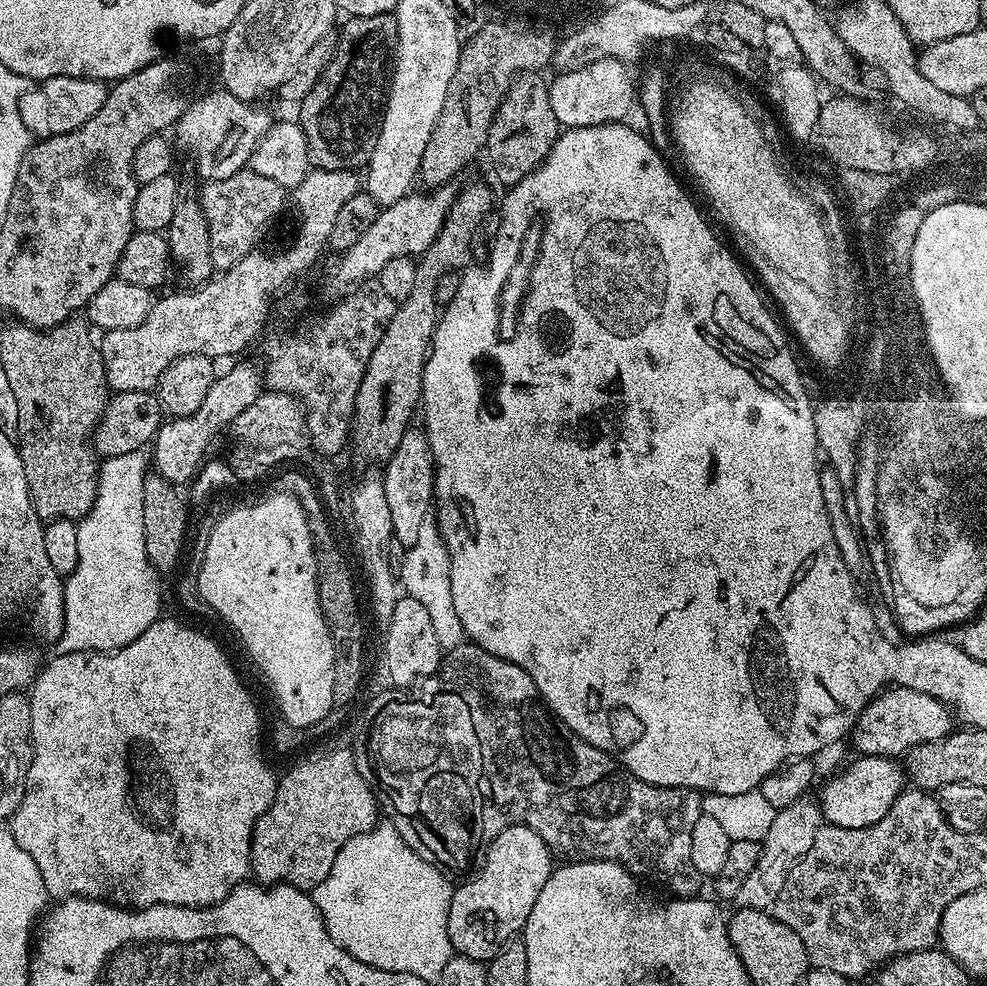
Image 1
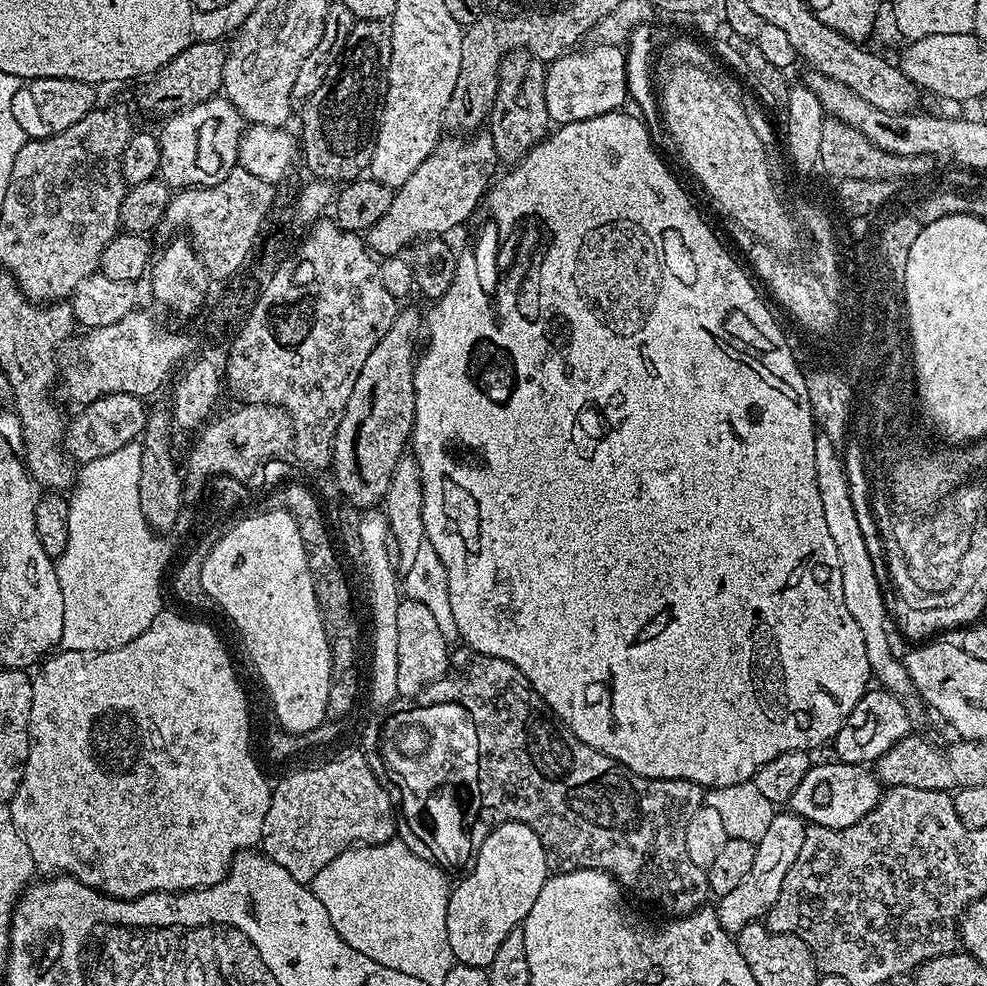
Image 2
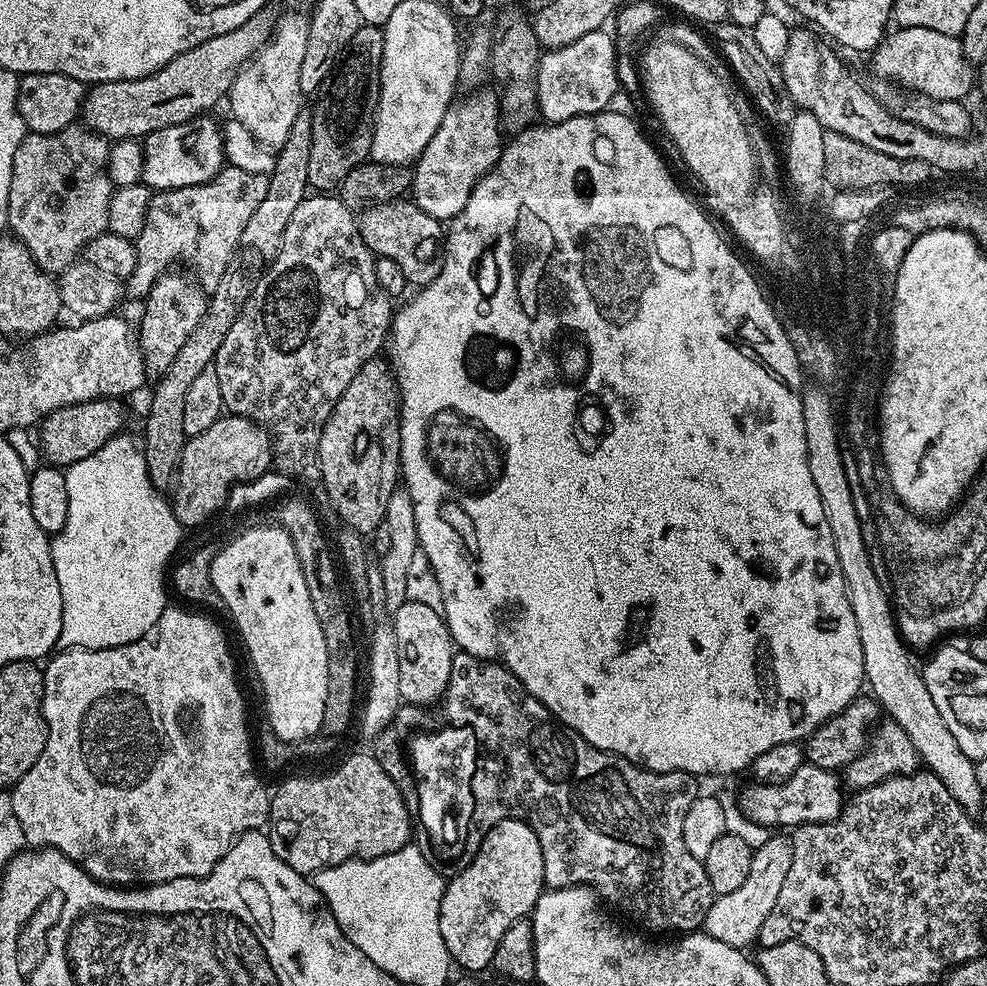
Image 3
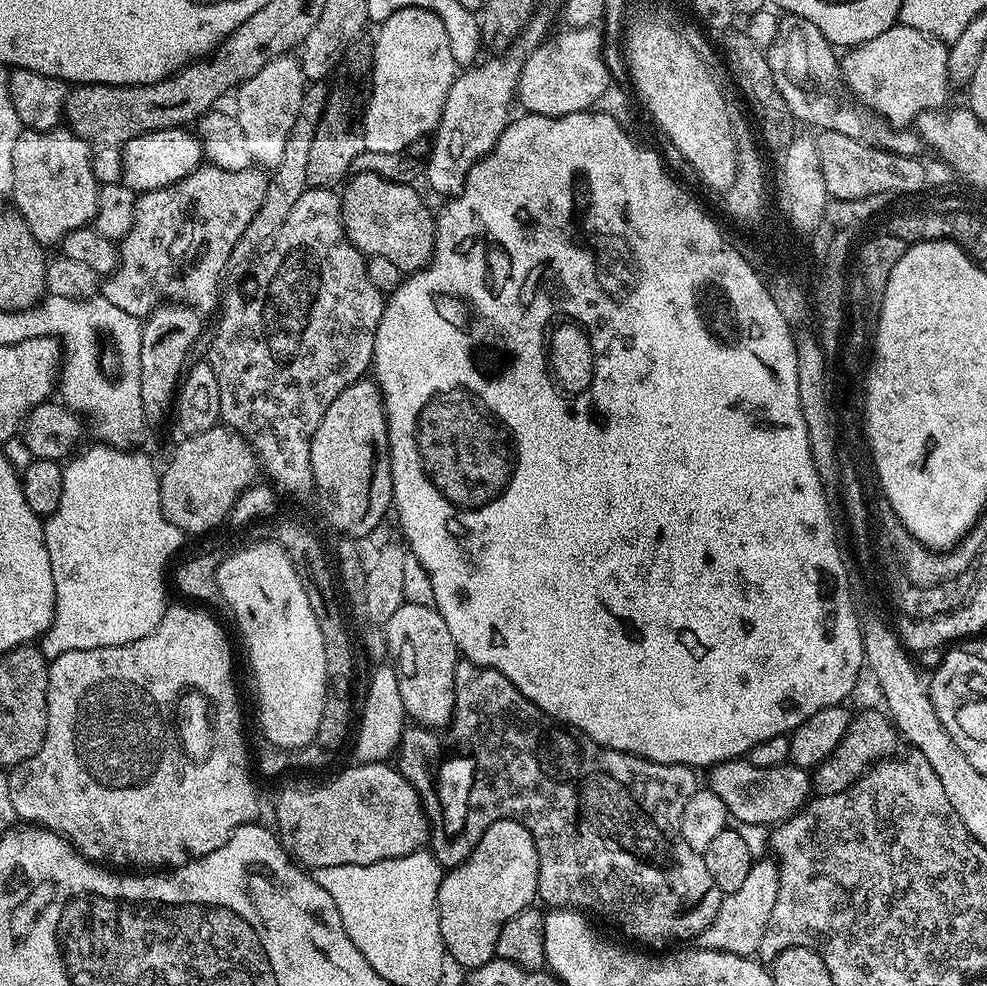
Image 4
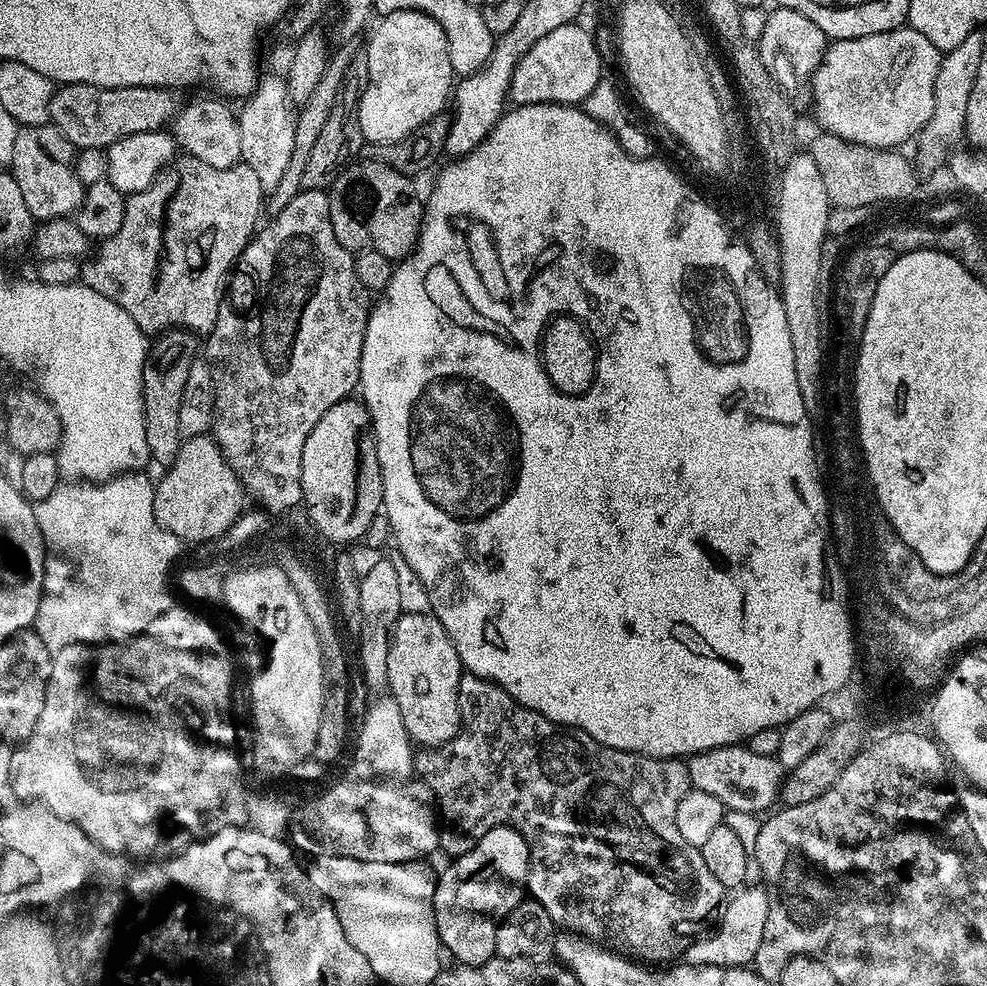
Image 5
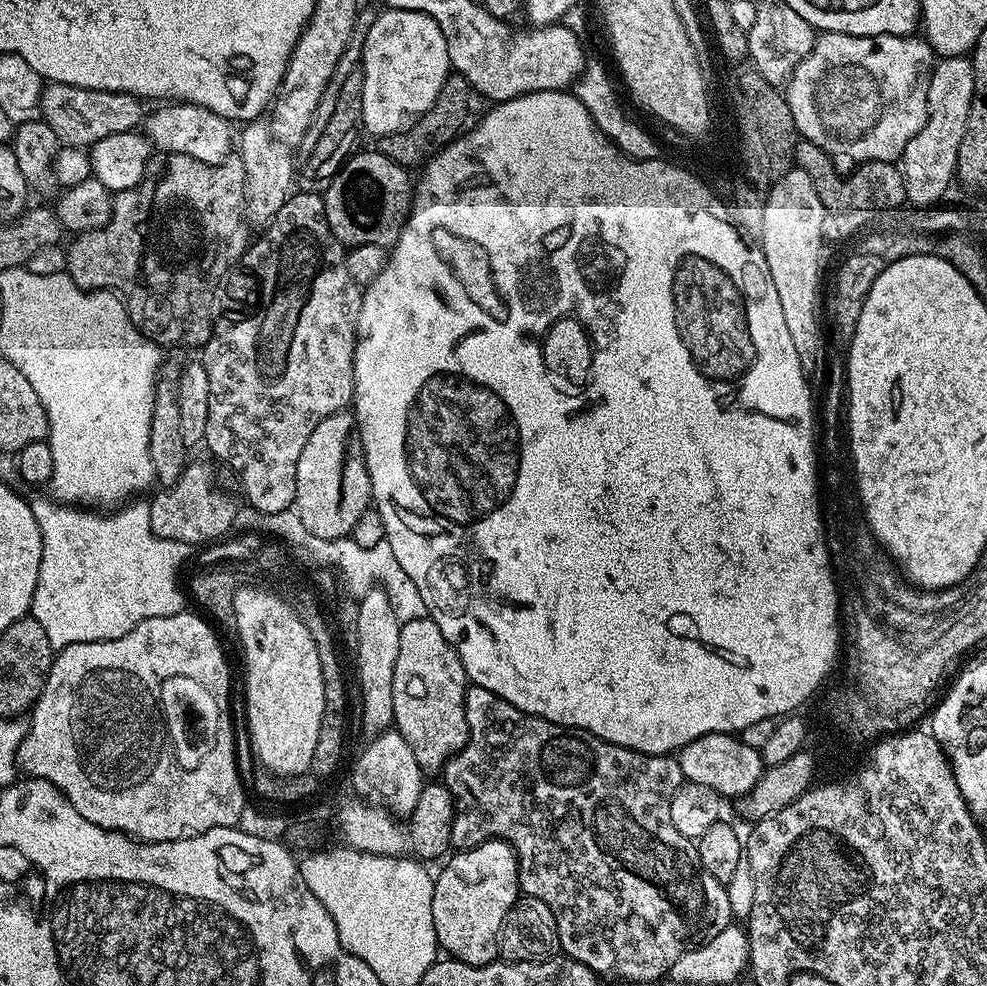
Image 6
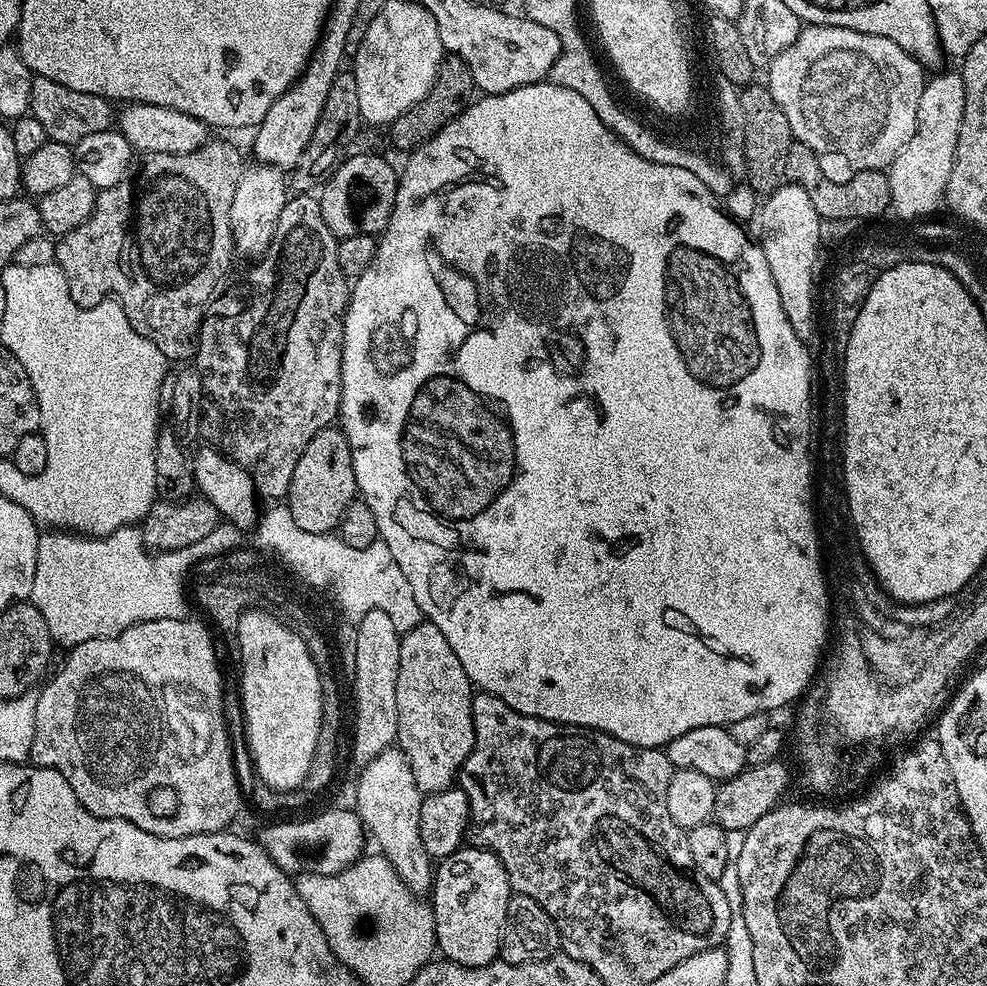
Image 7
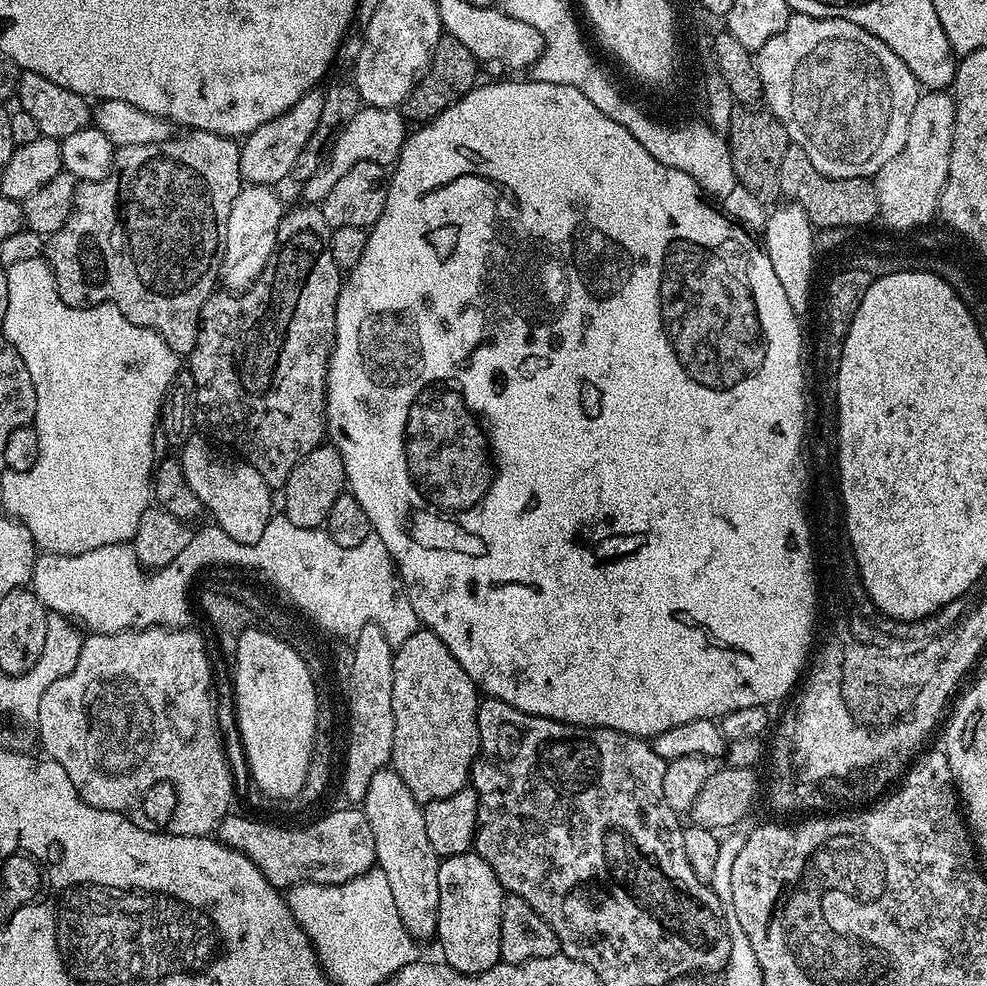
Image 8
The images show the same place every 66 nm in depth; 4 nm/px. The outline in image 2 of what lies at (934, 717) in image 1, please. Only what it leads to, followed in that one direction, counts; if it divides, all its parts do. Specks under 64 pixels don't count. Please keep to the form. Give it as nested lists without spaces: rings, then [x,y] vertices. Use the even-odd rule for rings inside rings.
[[[883,686],[869,687],[862,698],[858,698],[858,706],[850,710],[846,722],[842,722],[838,734],[830,742],[830,748],[836,751],[835,759],[841,764],[875,765],[882,754],[890,750],[890,746],[902,742],[902,738],[913,731],[912,720],[904,703],[901,697]]]

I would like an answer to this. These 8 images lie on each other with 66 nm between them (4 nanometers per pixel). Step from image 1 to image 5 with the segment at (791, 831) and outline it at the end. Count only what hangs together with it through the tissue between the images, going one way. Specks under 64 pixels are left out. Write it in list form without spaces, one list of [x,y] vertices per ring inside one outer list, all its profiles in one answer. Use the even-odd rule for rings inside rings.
[[[744,886],[733,896],[736,897],[733,900],[731,897],[719,913],[718,923],[715,925],[715,928],[717,927],[716,933],[714,933],[714,928],[711,934],[693,940],[692,945],[682,953],[683,963],[709,964],[723,968],[743,968],[755,961],[758,946],[762,944],[762,934],[768,913],[767,891],[760,886]]]

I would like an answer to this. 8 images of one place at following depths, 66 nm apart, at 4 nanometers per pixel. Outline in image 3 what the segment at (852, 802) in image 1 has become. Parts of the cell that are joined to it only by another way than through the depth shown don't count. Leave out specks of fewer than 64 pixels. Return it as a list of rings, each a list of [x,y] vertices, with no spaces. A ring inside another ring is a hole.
[[[807,762],[781,784],[751,783],[738,792],[739,799],[752,820],[769,830],[795,830],[802,824],[836,820],[846,803],[841,777],[831,768],[819,768]]]

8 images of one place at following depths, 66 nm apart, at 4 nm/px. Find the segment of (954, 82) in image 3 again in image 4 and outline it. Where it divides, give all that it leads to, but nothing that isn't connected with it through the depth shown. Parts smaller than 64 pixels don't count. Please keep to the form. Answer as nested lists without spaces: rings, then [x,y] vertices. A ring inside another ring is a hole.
[[[898,22],[890,30],[878,34],[878,38],[843,53],[840,60],[843,87],[847,91],[849,88],[864,108],[883,117],[895,128],[907,128],[919,112],[942,108],[949,103],[948,50],[945,41]]]

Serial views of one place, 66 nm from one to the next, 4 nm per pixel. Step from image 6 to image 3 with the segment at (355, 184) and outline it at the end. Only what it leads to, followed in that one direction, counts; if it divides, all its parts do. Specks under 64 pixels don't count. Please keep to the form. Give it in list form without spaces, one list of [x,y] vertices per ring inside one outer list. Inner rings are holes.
[[[397,198],[365,207],[359,213],[358,223],[360,237],[369,250],[377,257],[385,256],[390,262],[398,262],[409,285],[423,286],[438,278],[444,261],[445,225],[426,214],[411,199]]]

